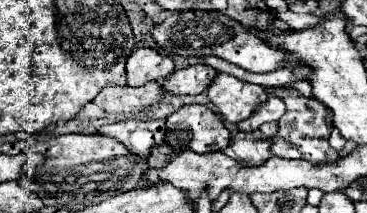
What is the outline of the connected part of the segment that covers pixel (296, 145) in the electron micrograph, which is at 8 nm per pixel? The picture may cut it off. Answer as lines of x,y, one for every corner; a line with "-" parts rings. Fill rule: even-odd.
267,88
267,92
283,98
283,102
287,106
287,112
279,120
277,134
271,136
271,152
275,156
281,156
281,158
303,158
303,160
313,162
313,164
333,162
335,158
339,158
339,152
333,150
329,146
329,142
327,142
331,130
329,130
327,122
325,122
327,108
321,102
317,102
315,98
303,98
295,88

